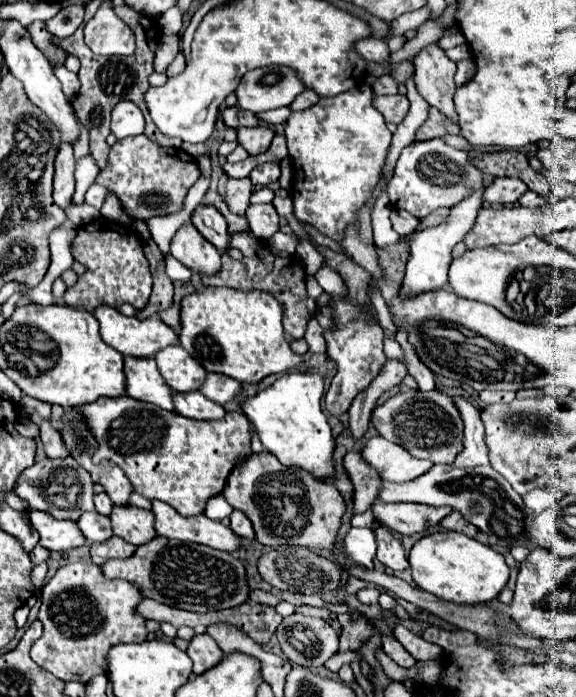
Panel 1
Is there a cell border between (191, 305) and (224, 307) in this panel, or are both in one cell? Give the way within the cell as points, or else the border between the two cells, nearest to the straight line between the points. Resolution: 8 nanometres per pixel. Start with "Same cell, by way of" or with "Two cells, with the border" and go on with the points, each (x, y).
Same cell, by way of (208, 300)

